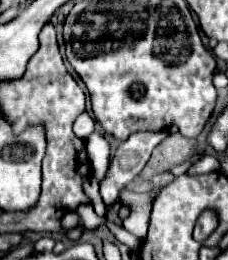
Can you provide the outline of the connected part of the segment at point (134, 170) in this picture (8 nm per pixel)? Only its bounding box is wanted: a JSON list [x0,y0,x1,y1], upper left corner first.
[101,131,169,207]

